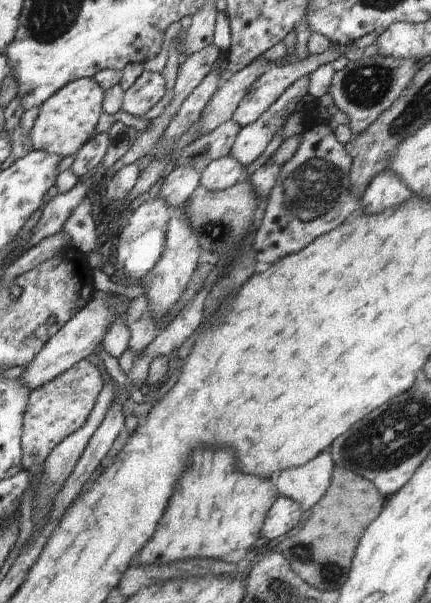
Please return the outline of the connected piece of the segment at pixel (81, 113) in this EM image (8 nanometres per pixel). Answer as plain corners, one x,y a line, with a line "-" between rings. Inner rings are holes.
80,78
66,84
39,108
30,132
33,151
43,151
55,156
75,154
95,133
95,127
102,115
104,90
93,78

